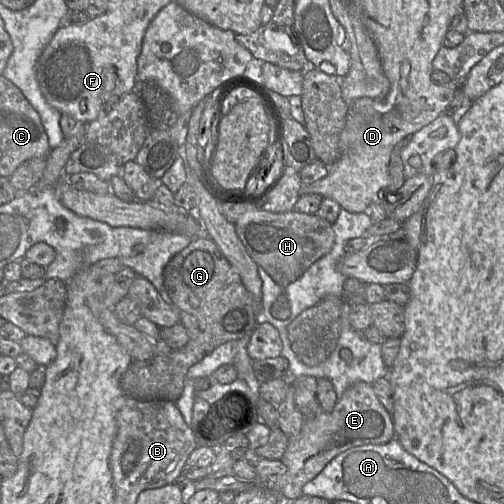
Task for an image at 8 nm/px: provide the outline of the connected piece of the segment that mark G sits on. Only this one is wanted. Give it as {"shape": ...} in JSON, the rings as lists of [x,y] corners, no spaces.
{"shape":[[[208,236],[193,237],[190,244],[175,254],[163,270],[167,301],[179,314],[188,332],[188,342],[177,350],[159,348],[150,359],[134,360],[121,375],[125,396],[139,400],[176,402],[187,381],[187,371],[221,344],[251,334],[260,319],[260,302],[244,286],[239,274]]]}

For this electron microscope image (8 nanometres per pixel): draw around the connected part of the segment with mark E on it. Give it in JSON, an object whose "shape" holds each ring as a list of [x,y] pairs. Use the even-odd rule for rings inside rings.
{"shape":[[[358,382],[347,388],[331,412],[320,410],[313,418],[304,421],[297,435],[288,438],[286,451],[280,459],[286,467],[286,473],[281,478],[280,492],[287,499],[297,499],[303,495],[303,486],[315,478],[340,453],[364,444],[385,444],[393,438],[395,429],[392,415],[382,405],[371,384]]]}

